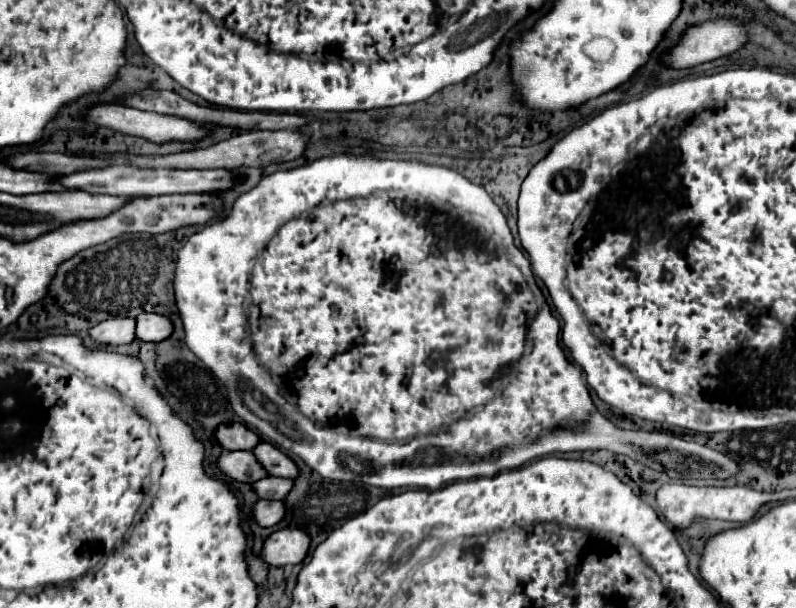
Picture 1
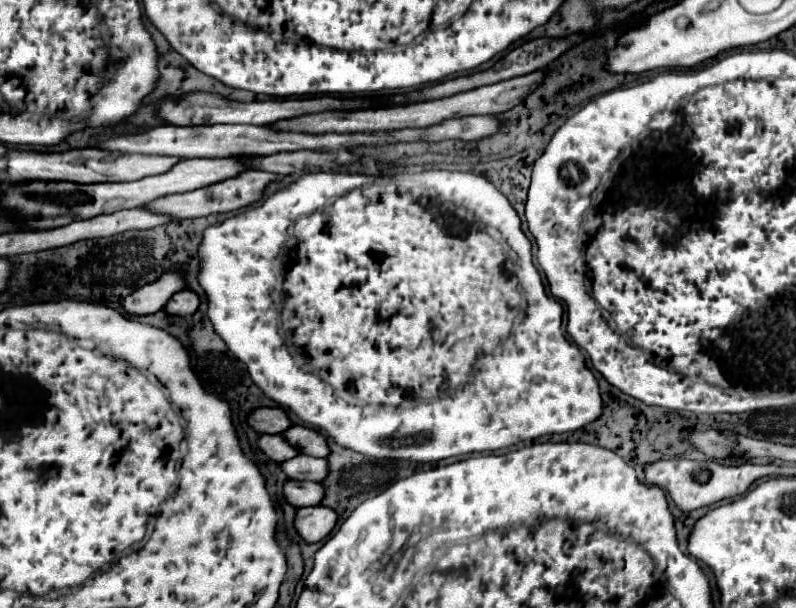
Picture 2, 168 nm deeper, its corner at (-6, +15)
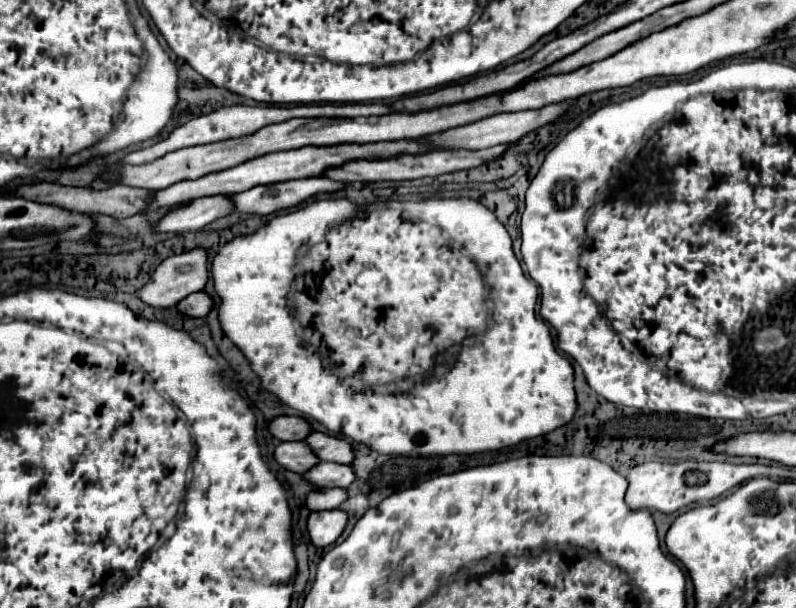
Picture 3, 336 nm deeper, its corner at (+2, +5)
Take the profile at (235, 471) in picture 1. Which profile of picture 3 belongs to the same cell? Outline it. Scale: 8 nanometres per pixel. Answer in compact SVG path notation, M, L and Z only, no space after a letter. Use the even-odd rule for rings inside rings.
M281 442L273 450L273 458L285 470L297 472L297 474L307 472L311 466L315 466L319 462L319 458L315 458L315 454L311 454L311 450L307 448L305 442Z

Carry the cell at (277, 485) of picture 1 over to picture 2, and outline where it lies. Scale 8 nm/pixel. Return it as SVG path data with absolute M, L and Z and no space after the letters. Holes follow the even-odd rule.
M299 454L299 456L283 462L281 468L293 480L321 482L323 476L327 476L327 460L325 458L305 456L305 454Z

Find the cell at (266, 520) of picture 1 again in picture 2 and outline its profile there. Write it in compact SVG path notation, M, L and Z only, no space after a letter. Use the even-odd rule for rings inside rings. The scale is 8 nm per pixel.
M289 480L285 484L285 498L295 508L317 506L319 500L323 500L323 484L319 484L319 482Z

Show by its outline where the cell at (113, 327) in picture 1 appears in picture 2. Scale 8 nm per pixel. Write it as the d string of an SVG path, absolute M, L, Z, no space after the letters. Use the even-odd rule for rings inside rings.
M171 268L171 272L165 272L163 276L159 276L159 280L133 290L123 300L123 308L129 314L147 316L147 314L161 310L167 304L167 300L171 300L171 296L175 292L181 292L183 288L185 288L183 276L179 276L179 272L175 272L175 268Z

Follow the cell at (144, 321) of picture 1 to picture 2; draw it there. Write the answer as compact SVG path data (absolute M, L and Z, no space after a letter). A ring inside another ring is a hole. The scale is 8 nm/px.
M181 290L181 292L173 294L173 298L167 302L165 310L175 316L191 316L197 312L199 304L201 304L201 300L193 290Z

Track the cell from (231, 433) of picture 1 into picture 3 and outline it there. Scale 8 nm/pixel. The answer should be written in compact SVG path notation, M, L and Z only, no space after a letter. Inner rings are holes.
M277 416L269 422L269 434L277 436L277 440L303 440L311 432L309 424L303 418L295 416Z

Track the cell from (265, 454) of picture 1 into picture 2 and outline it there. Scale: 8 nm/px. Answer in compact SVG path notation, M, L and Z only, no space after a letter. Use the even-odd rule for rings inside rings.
M291 426L283 436L287 440L291 440L291 444L295 448L299 448L301 454L309 454L309 456L315 456L315 458L325 458L327 454L331 454L329 446L327 446L327 438L313 428Z

